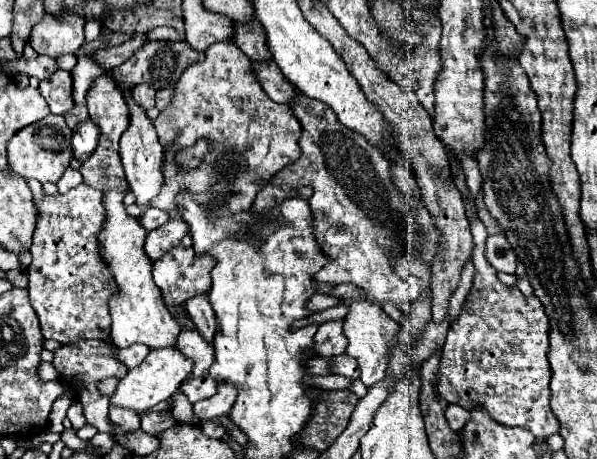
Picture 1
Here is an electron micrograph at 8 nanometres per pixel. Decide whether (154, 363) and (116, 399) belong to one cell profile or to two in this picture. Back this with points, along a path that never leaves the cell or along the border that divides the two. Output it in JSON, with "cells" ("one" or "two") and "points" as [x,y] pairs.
{"cells":"one","points":[[139,395]]}

